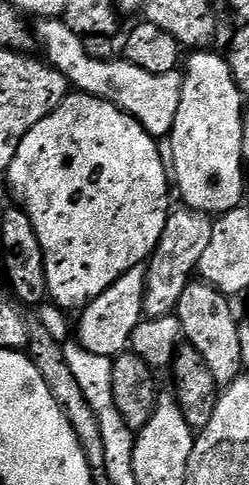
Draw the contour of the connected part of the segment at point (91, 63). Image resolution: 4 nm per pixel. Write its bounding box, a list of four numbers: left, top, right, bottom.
[33,17,183,138]

